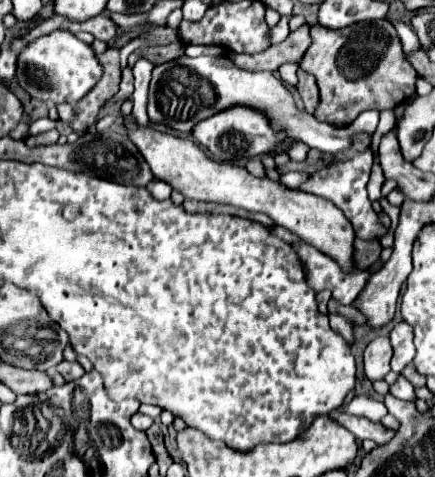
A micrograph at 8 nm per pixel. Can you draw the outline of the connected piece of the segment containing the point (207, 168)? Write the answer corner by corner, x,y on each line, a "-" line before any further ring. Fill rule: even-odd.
138,126
136,130
128,130
128,138
146,158
148,166
152,168
154,178
168,182
174,190
182,192
186,198
202,200
202,202
222,202
222,204
232,204
232,206
252,210
252,212
264,212
278,226
288,228
310,246
334,258
344,272
356,270
354,260
352,260
354,230
350,222
346,222
346,216
342,214
342,210
338,210
332,202
326,202
326,198
318,198
314,194
306,194
300,190
288,190
280,186
278,182
272,182
270,178
252,176
242,166
216,162
196,142
158,132
150,126

